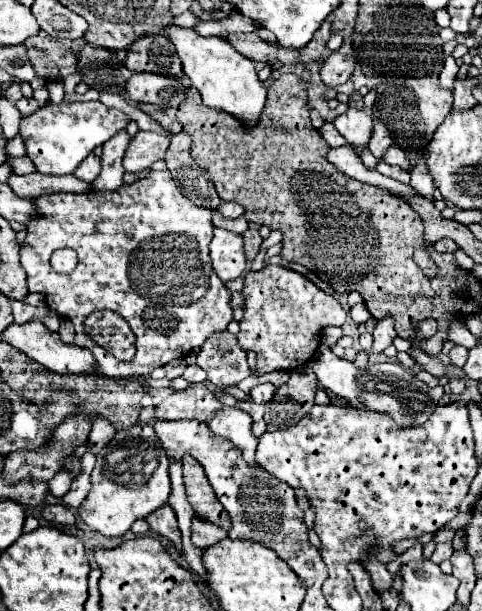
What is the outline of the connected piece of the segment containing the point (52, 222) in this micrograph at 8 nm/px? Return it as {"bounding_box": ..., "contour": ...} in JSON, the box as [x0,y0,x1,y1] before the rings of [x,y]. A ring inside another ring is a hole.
{"bounding_box":[21,172,233,378],"contour":[[[149,172],[147,178],[141,178],[133,184],[123,184],[119,190],[115,192],[99,192],[99,190],[91,190],[85,194],[69,194],[69,192],[59,192],[59,194],[49,194],[49,196],[39,196],[37,200],[37,220],[29,222],[27,228],[27,238],[21,246],[21,268],[27,274],[27,286],[29,292],[39,292],[45,296],[45,302],[51,310],[55,310],[61,318],[67,318],[73,322],[75,326],[75,340],[77,344],[85,344],[85,348],[89,348],[97,360],[97,368],[101,368],[103,376],[109,378],[129,378],[129,376],[149,376],[153,372],[153,368],[157,366],[165,366],[167,362],[175,360],[175,358],[185,358],[189,352],[193,352],[195,348],[199,348],[211,334],[217,332],[225,332],[227,324],[233,320],[233,308],[231,308],[231,290],[217,278],[217,274],[213,272],[211,266],[211,258],[209,258],[209,242],[213,236],[213,224],[211,224],[211,210],[209,208],[201,208],[197,204],[193,204],[187,196],[181,194],[179,186],[175,184],[175,180],[171,178],[171,174],[165,172]],[[57,248],[73,248],[79,256],[79,264],[71,274],[57,274],[53,272],[53,268],[49,266],[49,256],[57,250]],[[95,310],[113,310],[117,314],[121,314],[127,324],[131,326],[135,338],[137,338],[137,358],[133,358],[131,362],[121,362],[117,358],[113,358],[113,354],[109,354],[103,346],[99,346],[95,340],[91,340],[91,336],[85,332],[85,316],[89,316]]]}

